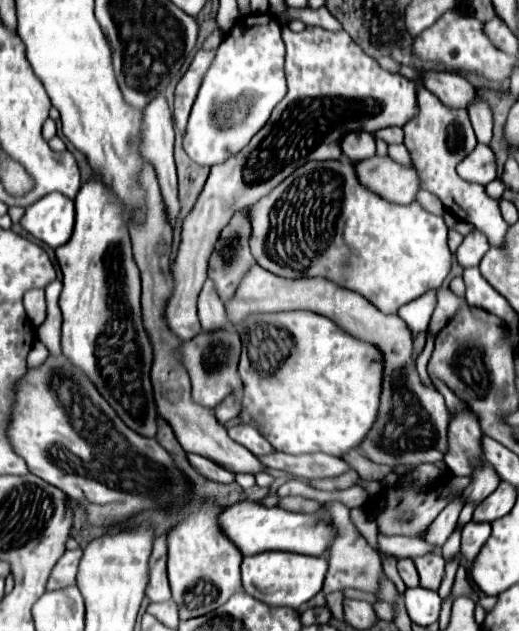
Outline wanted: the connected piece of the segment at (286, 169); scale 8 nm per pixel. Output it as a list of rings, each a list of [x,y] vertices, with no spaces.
[[[283,25],[281,33],[287,47],[285,73],[289,91],[285,99],[273,109],[265,127],[245,149],[241,149],[241,153],[211,167],[197,203],[183,219],[179,251],[171,265],[173,295],[165,307],[165,321],[171,333],[185,341],[201,333],[197,297],[207,279],[209,257],[215,243],[237,211],[257,203],[303,163],[313,159],[341,159],[341,139],[347,133],[375,133],[391,125],[401,127],[415,115],[417,85],[397,73],[381,69],[373,57],[361,53],[361,47],[349,33],[331,33],[319,27],[307,27],[301,33],[293,33],[287,25]]]

